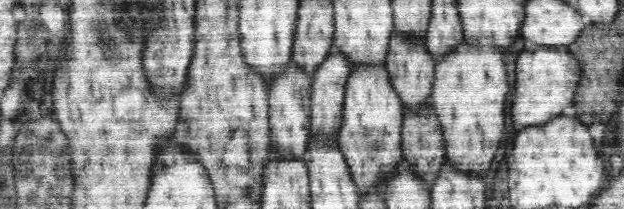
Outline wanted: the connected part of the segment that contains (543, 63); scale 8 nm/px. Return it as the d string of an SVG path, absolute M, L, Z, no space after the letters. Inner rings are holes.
M526 40L524 50L516 60L516 82L512 100L512 122L516 128L534 126L562 115L562 110L573 104L582 77L578 60L566 48L540 46Z

